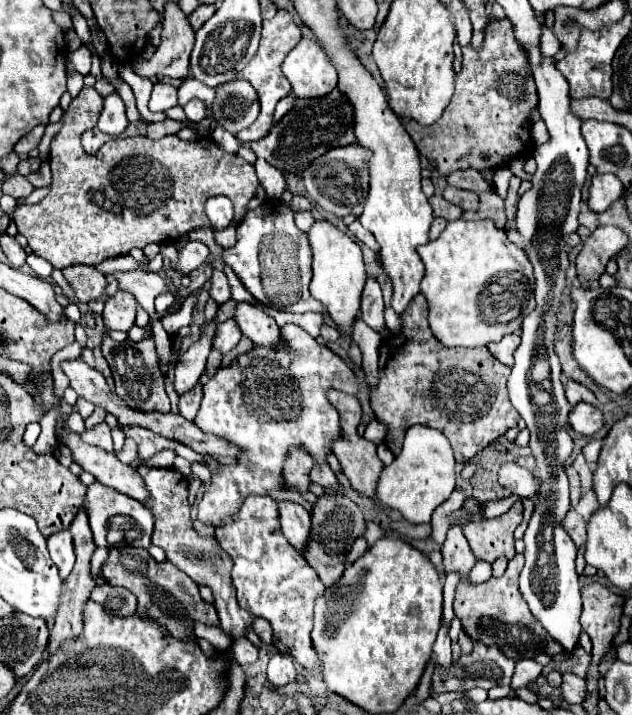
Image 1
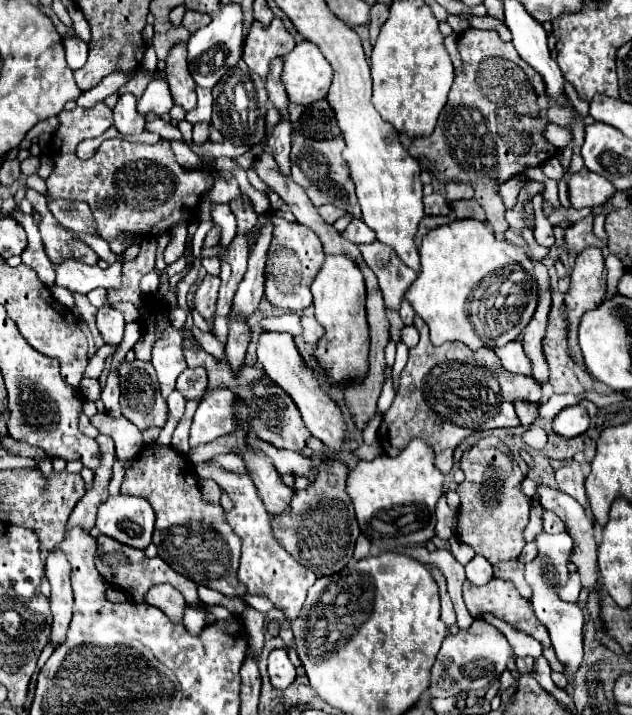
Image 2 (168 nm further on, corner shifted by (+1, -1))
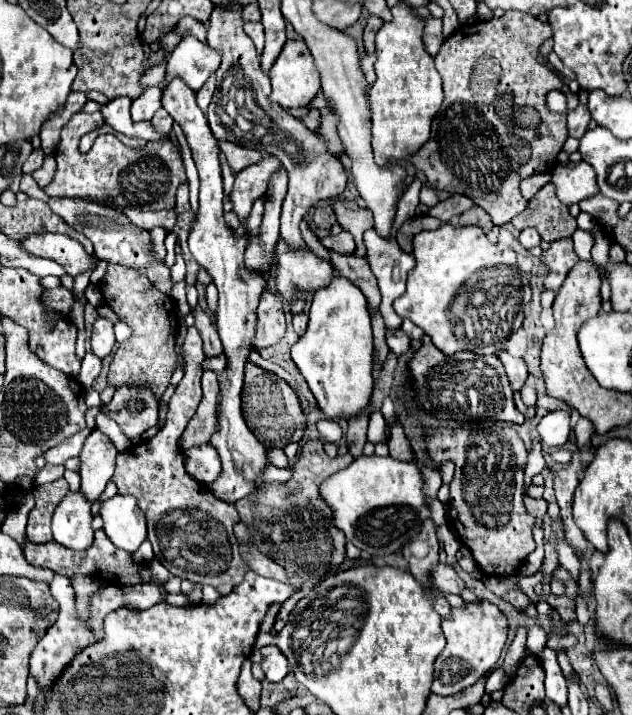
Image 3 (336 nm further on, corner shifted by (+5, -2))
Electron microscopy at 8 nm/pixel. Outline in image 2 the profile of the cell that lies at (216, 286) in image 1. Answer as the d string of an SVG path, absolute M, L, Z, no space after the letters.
M206 275L194 293L194 309L206 319L206 323L212 323L212 315L216 311L218 287L220 279L216 275Z

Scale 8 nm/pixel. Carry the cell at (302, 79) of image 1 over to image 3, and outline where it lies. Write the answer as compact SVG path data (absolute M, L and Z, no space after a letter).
M288 40L268 76L272 80L272 100L276 100L284 110L308 106L320 92L320 74L304 40Z

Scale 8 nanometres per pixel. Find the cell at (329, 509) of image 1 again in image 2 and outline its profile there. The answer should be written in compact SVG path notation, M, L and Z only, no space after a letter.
M324 457L318 465L316 479L302 491L294 491L290 507L284 515L272 515L272 533L276 541L306 569L318 577L342 571L354 553L354 543L360 535L354 507L344 491L348 467L342 461Z

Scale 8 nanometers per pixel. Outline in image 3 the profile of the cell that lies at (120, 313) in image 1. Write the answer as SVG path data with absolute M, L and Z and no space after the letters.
M98 316L94 326L92 326L92 338L90 338L90 344L92 344L92 352L100 358L108 356L114 348L114 324L108 320L108 318L102 318Z

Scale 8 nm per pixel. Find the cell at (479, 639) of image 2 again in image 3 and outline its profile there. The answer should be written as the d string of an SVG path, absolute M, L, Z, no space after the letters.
M480 600L480 604L466 604L466 608L452 608L450 618L442 620L442 630L444 636L446 630L456 630L456 634L446 636L446 648L440 652L436 660L432 692L450 696L476 684L480 678L488 676L496 668L506 644L508 624L498 606Z

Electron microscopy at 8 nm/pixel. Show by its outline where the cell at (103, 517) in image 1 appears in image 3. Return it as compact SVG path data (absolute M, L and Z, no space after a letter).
M114 496L100 504L104 532L110 542L126 552L136 552L146 540L146 518L134 496Z

